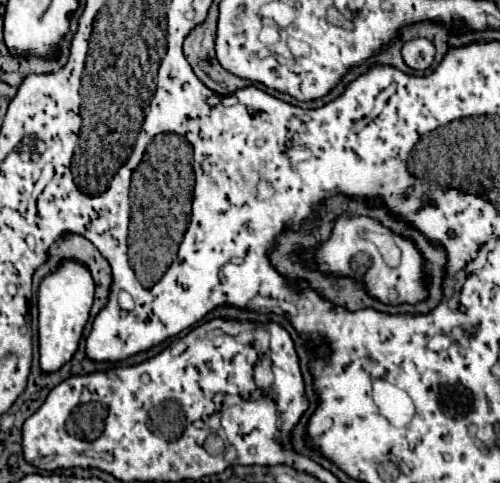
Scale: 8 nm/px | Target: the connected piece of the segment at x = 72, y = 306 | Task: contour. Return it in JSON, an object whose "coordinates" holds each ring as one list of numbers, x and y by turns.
{"coordinates":[[67,261,39,285,39,361,45,373,59,371,79,349,83,327,89,321,95,283,83,265]]}

